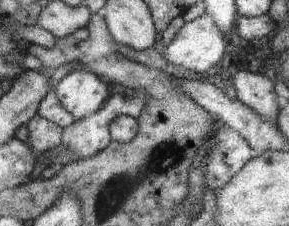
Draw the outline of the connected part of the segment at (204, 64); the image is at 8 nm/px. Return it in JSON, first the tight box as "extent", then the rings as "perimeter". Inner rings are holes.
{"extent":[160,16,228,76],"perimeter":[[[201,16],[186,22],[175,38],[167,46],[161,47],[160,51],[163,58],[173,66],[181,66],[189,72],[192,71],[194,75],[216,74],[217,76],[217,73],[222,72],[227,39],[228,37],[219,30],[219,26],[209,16]]]}

